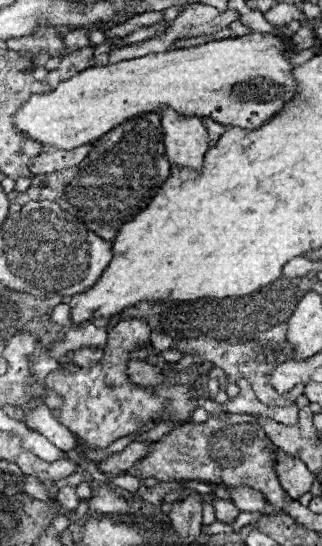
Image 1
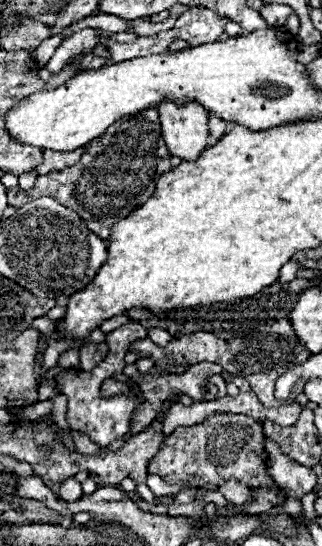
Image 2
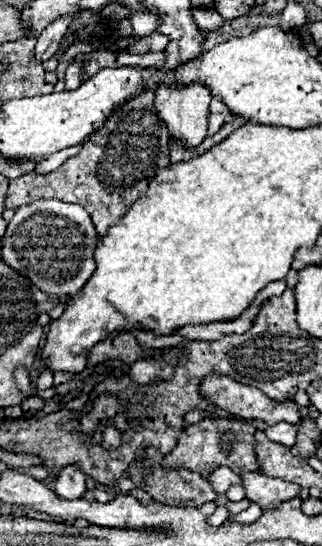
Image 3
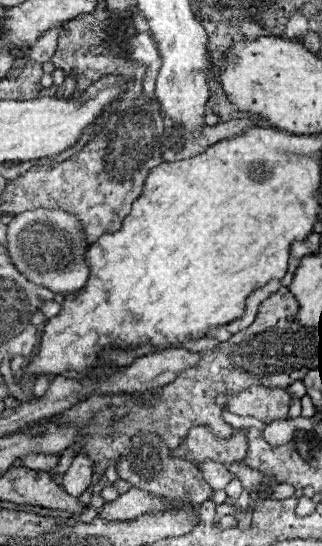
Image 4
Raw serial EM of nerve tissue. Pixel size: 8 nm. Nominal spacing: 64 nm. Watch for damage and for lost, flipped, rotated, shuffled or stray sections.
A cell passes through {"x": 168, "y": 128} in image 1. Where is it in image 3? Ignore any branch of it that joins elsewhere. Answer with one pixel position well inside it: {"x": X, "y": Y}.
{"x": 186, "y": 111}

